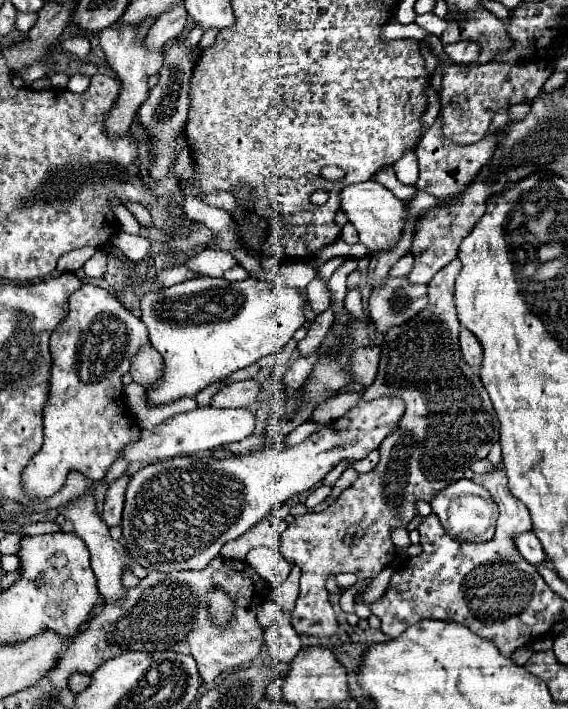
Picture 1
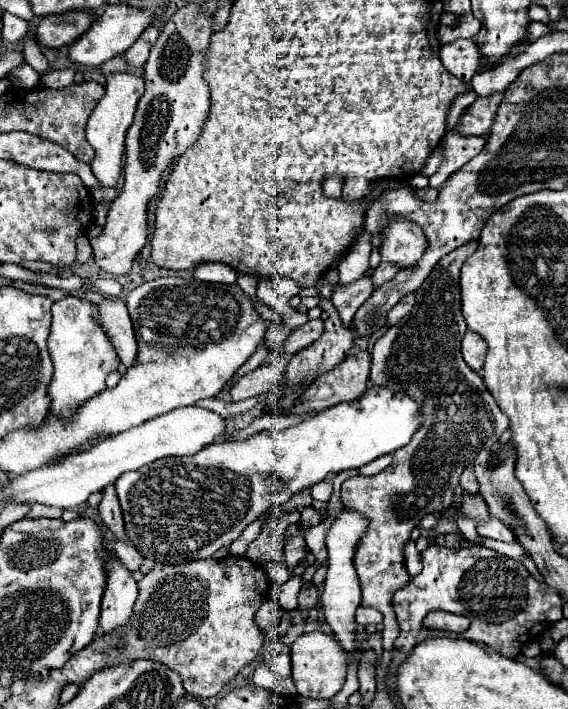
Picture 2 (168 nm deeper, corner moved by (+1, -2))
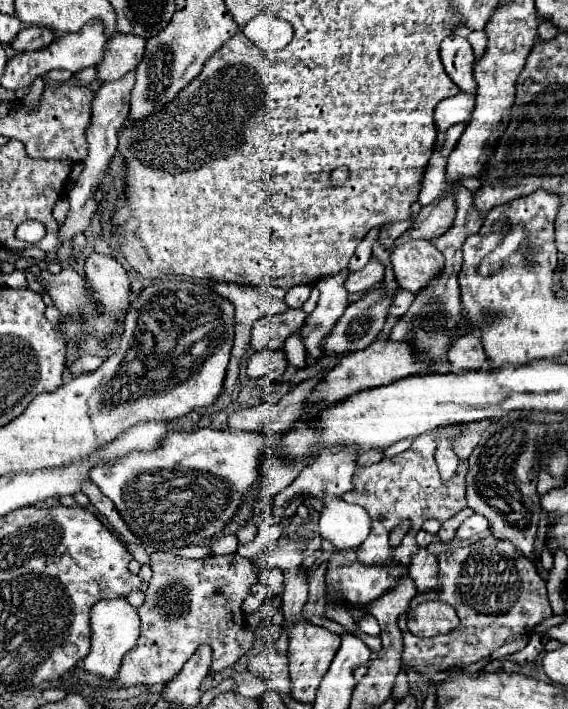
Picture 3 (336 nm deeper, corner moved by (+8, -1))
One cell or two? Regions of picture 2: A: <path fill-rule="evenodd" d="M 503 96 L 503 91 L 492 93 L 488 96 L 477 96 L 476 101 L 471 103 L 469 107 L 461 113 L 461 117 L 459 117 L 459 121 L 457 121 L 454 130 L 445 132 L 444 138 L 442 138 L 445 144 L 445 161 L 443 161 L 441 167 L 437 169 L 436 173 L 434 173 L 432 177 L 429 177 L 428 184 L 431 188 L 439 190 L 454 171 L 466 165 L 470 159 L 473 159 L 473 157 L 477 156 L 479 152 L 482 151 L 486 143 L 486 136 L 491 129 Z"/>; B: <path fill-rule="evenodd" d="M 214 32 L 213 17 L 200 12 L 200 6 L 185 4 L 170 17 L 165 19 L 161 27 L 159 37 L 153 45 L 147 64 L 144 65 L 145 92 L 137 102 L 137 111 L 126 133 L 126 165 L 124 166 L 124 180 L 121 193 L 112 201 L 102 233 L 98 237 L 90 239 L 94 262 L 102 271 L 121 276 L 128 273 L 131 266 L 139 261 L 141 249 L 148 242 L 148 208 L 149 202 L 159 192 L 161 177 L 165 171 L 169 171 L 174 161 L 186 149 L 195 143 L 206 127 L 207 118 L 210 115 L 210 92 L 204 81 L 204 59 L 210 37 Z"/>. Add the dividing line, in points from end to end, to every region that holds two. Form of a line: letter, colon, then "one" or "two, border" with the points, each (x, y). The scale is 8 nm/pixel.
A: two, border (453, 131), (464, 137), (471, 135), (485, 136)
B: one

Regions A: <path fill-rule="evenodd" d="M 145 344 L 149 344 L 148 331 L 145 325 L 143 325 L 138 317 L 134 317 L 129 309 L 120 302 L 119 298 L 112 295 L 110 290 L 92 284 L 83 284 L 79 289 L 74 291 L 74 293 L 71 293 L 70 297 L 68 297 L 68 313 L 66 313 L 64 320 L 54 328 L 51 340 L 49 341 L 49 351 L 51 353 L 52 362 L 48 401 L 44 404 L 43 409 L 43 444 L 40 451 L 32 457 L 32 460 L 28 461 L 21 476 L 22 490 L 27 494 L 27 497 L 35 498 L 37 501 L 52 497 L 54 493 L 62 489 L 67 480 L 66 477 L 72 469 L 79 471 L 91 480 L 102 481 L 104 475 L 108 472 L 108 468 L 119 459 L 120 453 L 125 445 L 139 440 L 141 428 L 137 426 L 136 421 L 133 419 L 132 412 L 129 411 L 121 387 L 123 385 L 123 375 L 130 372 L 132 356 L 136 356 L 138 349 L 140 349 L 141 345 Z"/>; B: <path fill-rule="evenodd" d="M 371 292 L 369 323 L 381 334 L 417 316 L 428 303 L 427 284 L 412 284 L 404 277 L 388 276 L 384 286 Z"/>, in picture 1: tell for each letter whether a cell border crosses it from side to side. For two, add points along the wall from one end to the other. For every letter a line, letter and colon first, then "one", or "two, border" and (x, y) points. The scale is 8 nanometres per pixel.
A: one
B: one

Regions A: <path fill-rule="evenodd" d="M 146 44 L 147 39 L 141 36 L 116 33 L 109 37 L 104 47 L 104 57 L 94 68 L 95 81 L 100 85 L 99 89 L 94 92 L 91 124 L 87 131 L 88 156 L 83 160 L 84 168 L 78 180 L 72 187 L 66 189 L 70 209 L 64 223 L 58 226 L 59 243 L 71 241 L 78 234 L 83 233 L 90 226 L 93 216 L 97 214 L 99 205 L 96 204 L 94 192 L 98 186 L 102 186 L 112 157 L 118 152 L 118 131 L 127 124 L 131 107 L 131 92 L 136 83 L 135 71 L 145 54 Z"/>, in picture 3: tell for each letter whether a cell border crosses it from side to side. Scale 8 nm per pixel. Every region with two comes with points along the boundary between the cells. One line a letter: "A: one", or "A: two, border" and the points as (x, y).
A: two, border (134, 71), (128, 71), (117, 79), (100, 84)

